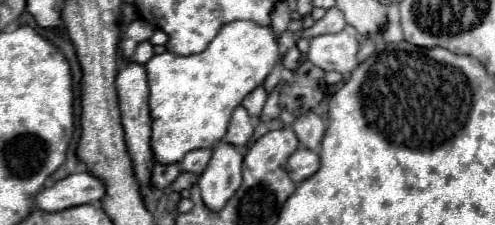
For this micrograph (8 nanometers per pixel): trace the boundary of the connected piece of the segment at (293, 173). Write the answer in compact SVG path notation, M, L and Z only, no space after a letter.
M300 147L296 153L292 153L292 157L286 163L286 171L294 183L300 183L300 181L312 177L312 173L316 173L316 169L320 169L318 153L312 149L304 149L304 147Z

